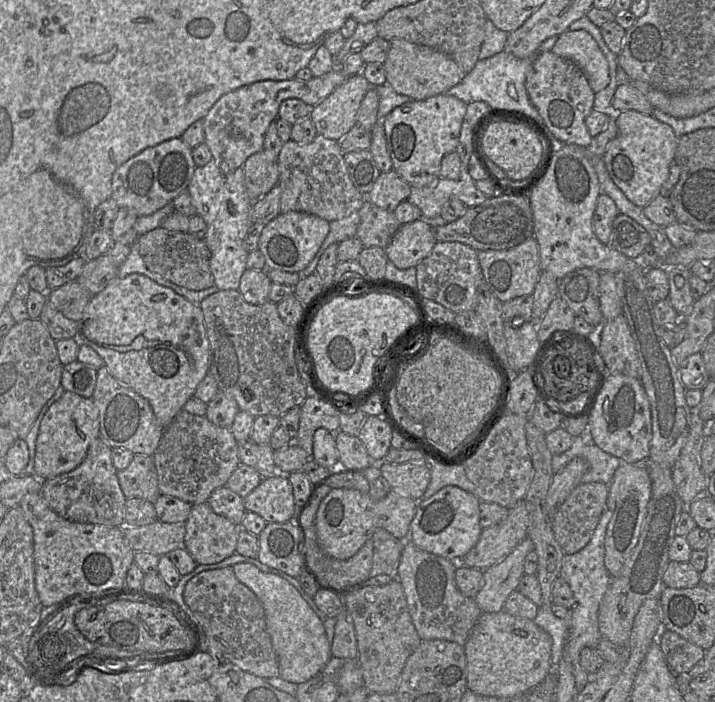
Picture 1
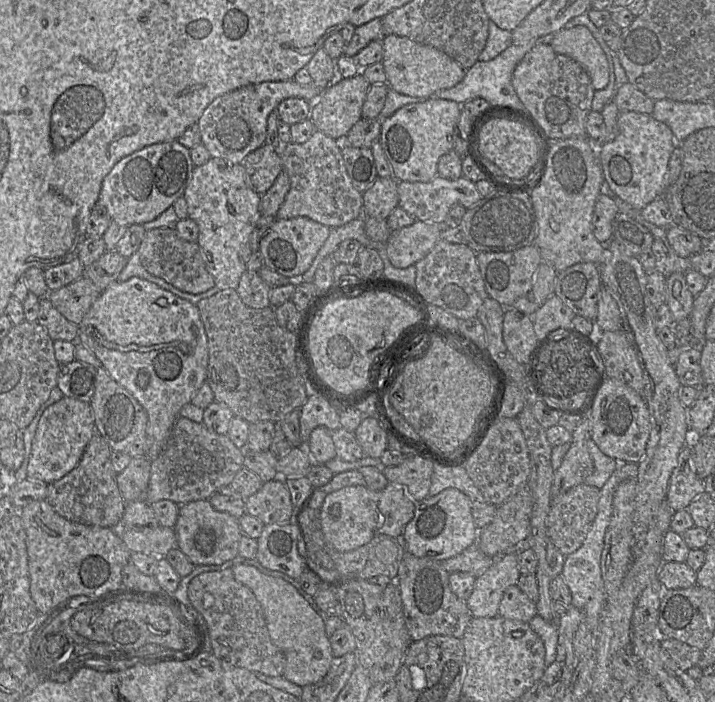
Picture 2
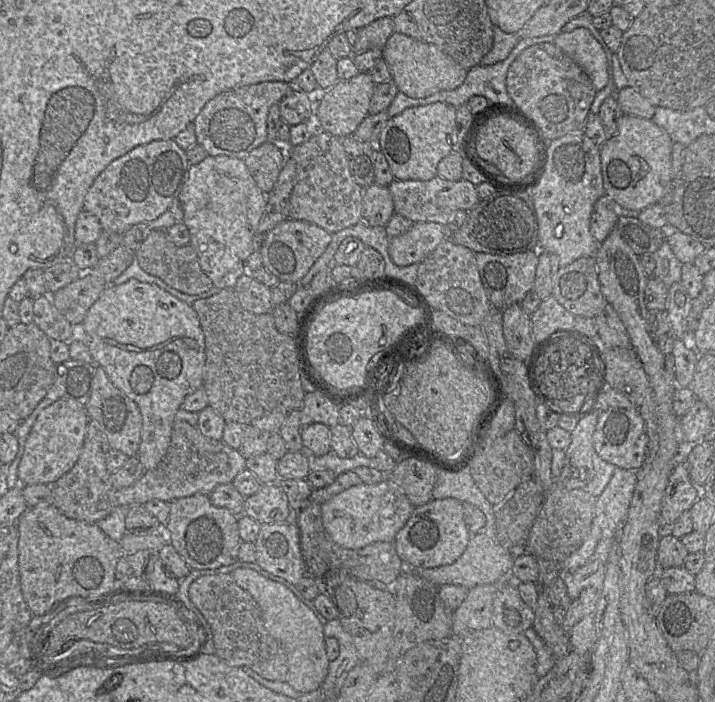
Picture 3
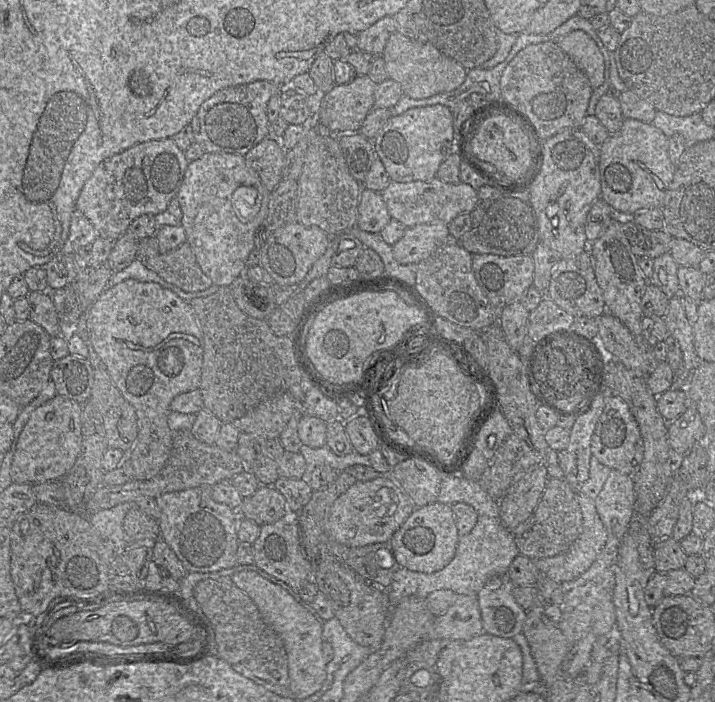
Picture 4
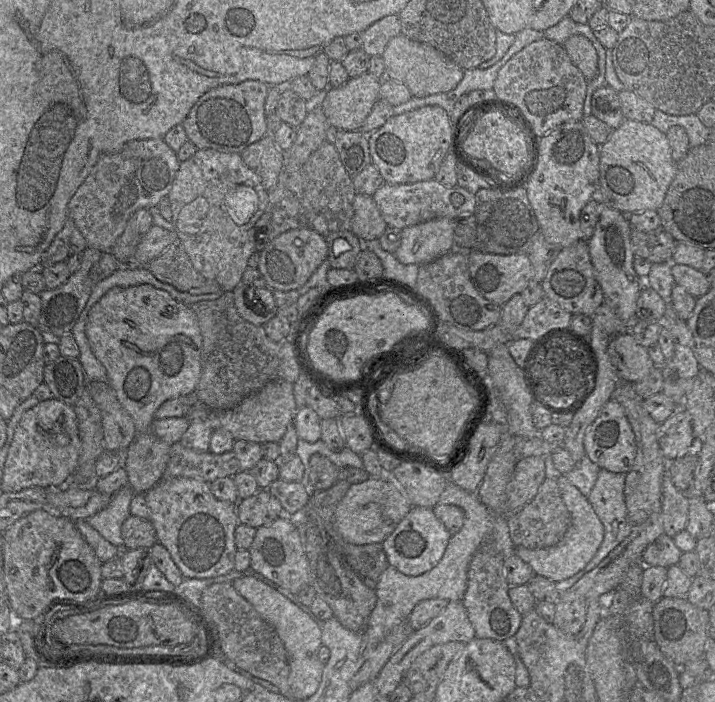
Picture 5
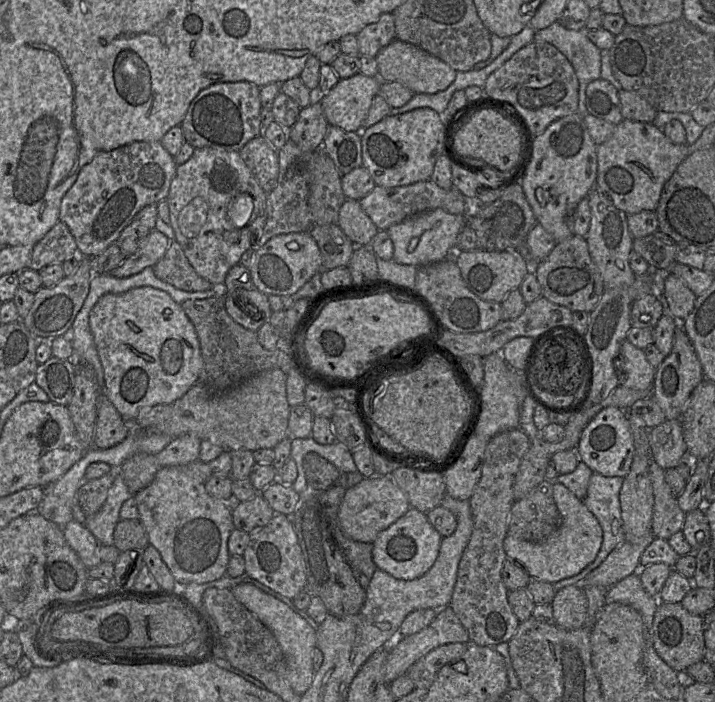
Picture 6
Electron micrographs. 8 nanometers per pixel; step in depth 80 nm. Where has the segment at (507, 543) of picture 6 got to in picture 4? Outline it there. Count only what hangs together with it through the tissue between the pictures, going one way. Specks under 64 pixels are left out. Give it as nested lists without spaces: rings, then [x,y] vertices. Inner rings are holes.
[[[578,490],[575,492],[582,513],[582,530],[579,537],[566,552],[554,557],[534,560],[542,577],[548,577],[557,583],[575,580],[586,572],[596,560],[607,539],[607,532],[595,509],[594,499],[588,498]]]

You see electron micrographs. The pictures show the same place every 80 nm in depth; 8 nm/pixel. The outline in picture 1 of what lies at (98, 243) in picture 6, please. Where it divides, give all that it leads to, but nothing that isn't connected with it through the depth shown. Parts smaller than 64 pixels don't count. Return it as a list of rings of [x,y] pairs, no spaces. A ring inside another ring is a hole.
[[[181,138],[166,140],[144,149],[114,171],[109,199],[114,200],[119,208],[133,210],[138,217],[151,215],[187,190],[195,168],[192,148]]]

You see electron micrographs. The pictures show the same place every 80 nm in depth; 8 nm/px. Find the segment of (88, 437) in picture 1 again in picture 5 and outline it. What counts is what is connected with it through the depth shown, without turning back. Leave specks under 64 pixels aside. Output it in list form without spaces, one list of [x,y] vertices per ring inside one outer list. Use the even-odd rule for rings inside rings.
[[[58,399],[44,400],[26,410],[18,422],[3,468],[2,492],[28,487],[61,485],[74,471],[81,450],[73,406]]]

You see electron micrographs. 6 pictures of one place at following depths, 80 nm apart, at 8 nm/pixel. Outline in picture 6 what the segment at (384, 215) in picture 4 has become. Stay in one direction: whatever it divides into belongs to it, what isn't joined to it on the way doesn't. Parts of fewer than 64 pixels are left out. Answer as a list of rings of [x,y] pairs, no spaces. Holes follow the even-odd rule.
[[[349,198],[339,210],[337,224],[355,245],[370,246],[379,231],[363,211],[359,201]]]

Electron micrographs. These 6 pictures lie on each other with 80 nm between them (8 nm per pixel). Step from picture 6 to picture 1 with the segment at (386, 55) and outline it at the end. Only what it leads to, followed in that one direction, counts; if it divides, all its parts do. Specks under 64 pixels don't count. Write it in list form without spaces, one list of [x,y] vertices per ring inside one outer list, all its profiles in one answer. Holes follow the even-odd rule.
[[[401,38],[389,40],[390,48],[384,62],[386,82],[399,94],[407,95],[412,100],[424,100],[446,93],[457,85],[465,72],[448,54]]]

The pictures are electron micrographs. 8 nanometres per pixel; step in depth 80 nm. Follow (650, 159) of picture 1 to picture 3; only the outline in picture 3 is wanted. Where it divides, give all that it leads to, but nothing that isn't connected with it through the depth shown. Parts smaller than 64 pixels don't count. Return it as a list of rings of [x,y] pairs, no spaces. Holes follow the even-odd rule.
[[[623,115],[615,135],[600,147],[602,195],[607,197],[621,215],[635,215],[652,205],[660,204],[671,182],[671,140],[667,132],[652,119]]]

